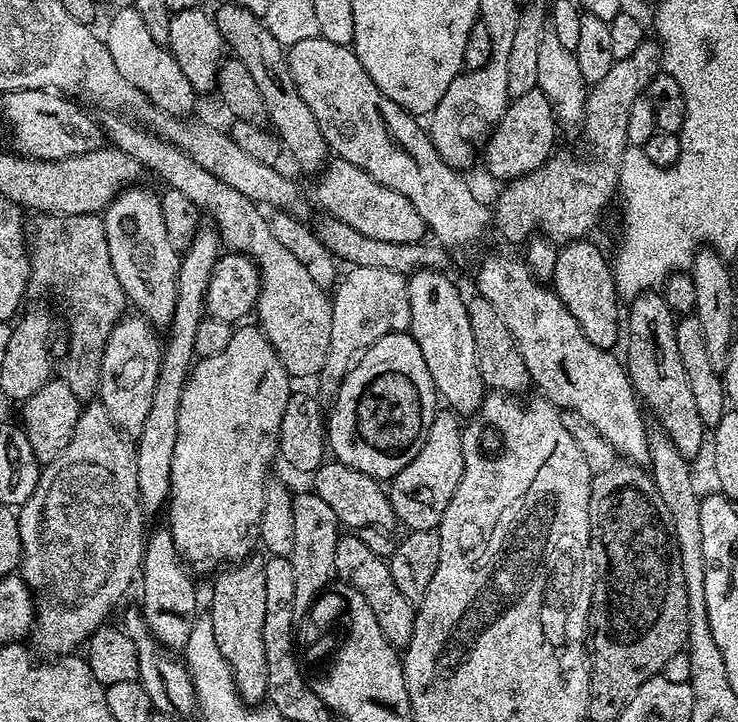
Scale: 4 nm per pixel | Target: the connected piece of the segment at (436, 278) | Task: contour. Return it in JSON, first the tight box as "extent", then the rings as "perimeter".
{"extent":[408,268,486,417],"perimeter":[[[421,268],[408,276],[408,293],[410,294],[410,331],[414,342],[422,350],[422,358],[426,358],[426,370],[430,370],[430,378],[436,387],[436,395],[444,400],[451,411],[461,417],[471,417],[480,408],[486,395],[486,385],[478,370],[478,350],[474,350],[474,330],[470,330],[470,314],[465,297],[460,297],[456,284],[443,271],[435,268]]]}

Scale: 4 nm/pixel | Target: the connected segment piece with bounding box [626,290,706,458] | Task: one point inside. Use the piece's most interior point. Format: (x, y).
(653, 364)

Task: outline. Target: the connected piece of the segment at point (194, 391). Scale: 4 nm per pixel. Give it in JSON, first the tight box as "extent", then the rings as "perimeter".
{"extent":[166,326,290,573],"perimeter":[[[256,326],[237,327],[226,350],[197,359],[188,373],[182,390],[182,406],[178,406],[178,442],[170,470],[166,527],[172,533],[181,560],[197,573],[215,573],[221,566],[235,565],[253,555],[255,548],[252,547],[257,547],[264,490],[270,480],[268,463],[278,456],[282,414],[286,414],[290,395],[288,383],[289,374],[274,346],[270,346],[266,334]]]}

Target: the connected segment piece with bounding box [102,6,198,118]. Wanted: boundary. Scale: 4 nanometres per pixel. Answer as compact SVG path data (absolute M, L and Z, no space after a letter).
M127 6L118 9L113 14L108 29L102 32L102 39L110 50L110 58L114 58L114 66L118 66L126 82L138 86L138 90L142 90L142 94L146 94L148 101L160 111L177 118L187 117L187 112L198 100L198 93L190 86L186 74L182 74L169 49L154 42L149 27L145 25L142 14L136 8Z

